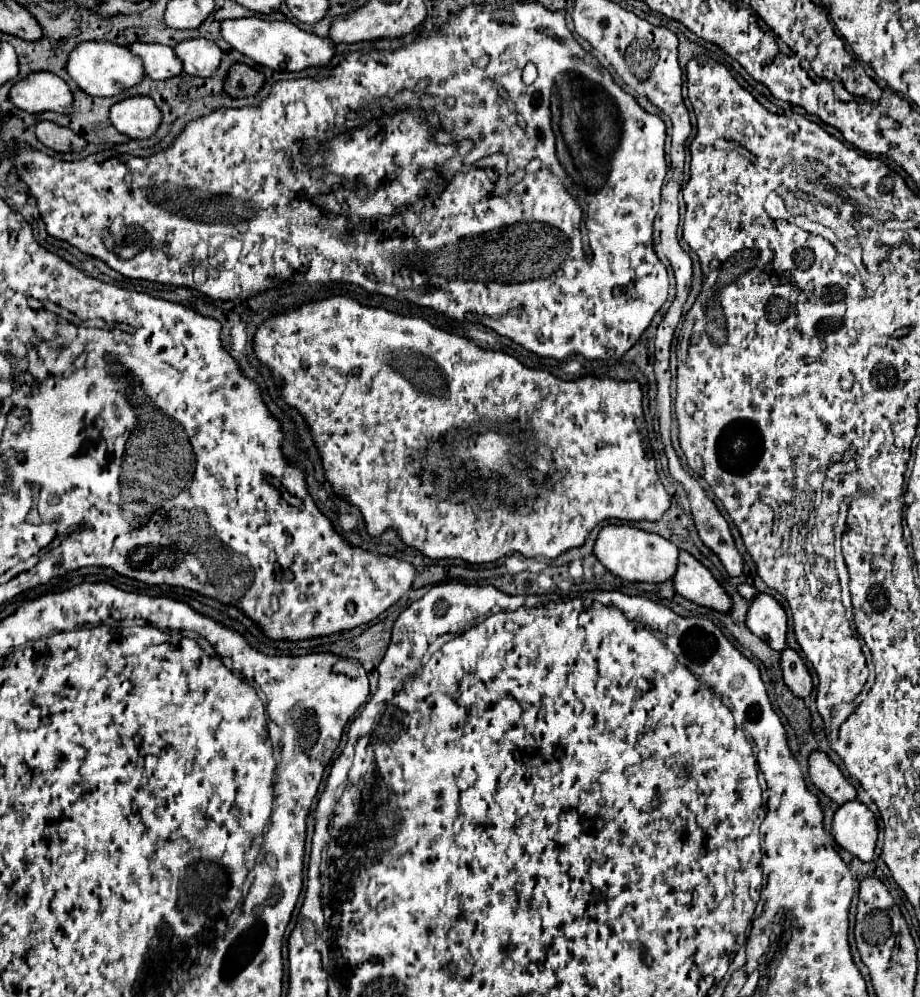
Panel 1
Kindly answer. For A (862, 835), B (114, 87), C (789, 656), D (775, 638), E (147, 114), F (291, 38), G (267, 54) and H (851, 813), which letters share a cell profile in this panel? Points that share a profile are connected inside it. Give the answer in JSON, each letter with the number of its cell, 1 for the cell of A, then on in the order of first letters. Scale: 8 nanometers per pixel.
{"A":1,"B":2,"C":3,"D":4,"E":5,"F":6,"G":6,"H":1}

